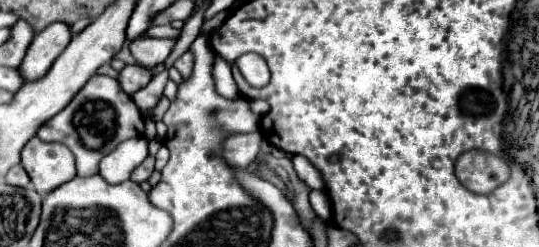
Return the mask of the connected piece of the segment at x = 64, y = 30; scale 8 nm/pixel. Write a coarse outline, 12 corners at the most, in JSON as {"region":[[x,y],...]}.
{"region":[[65,23],[37,33],[19,67],[23,81],[41,79],[71,33]]}

